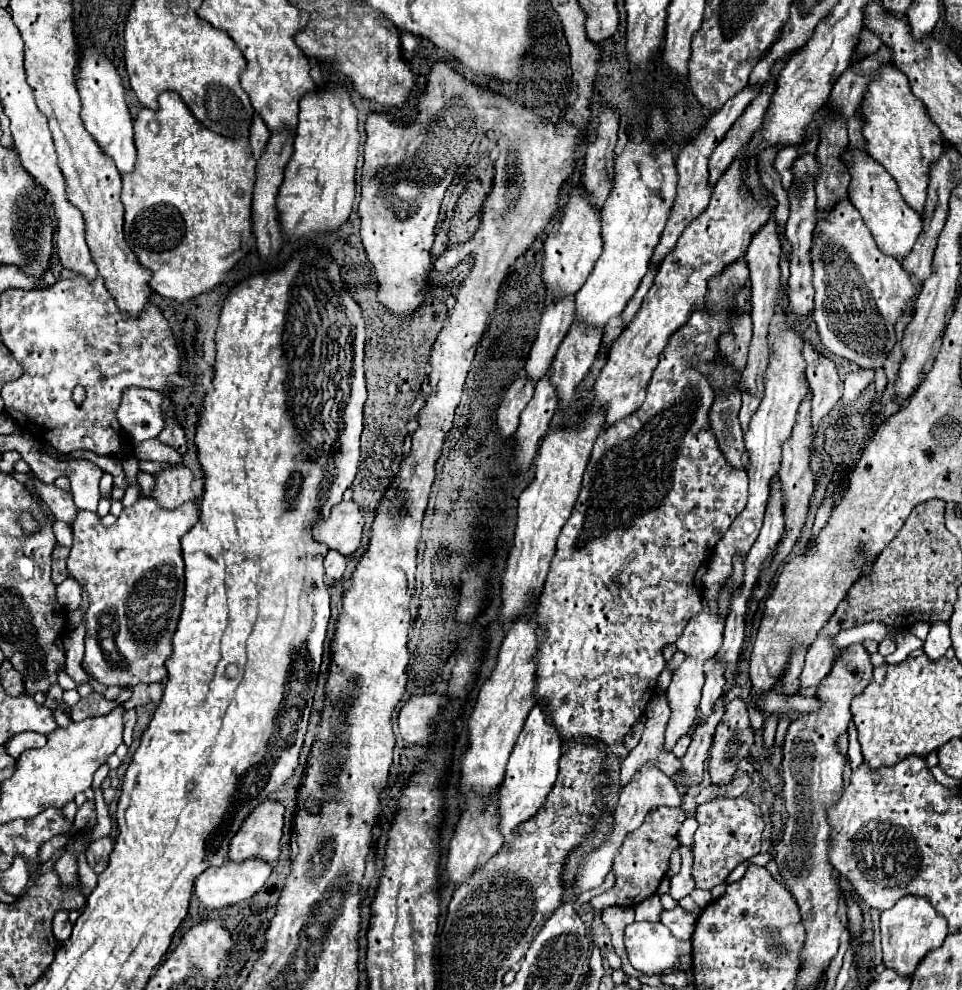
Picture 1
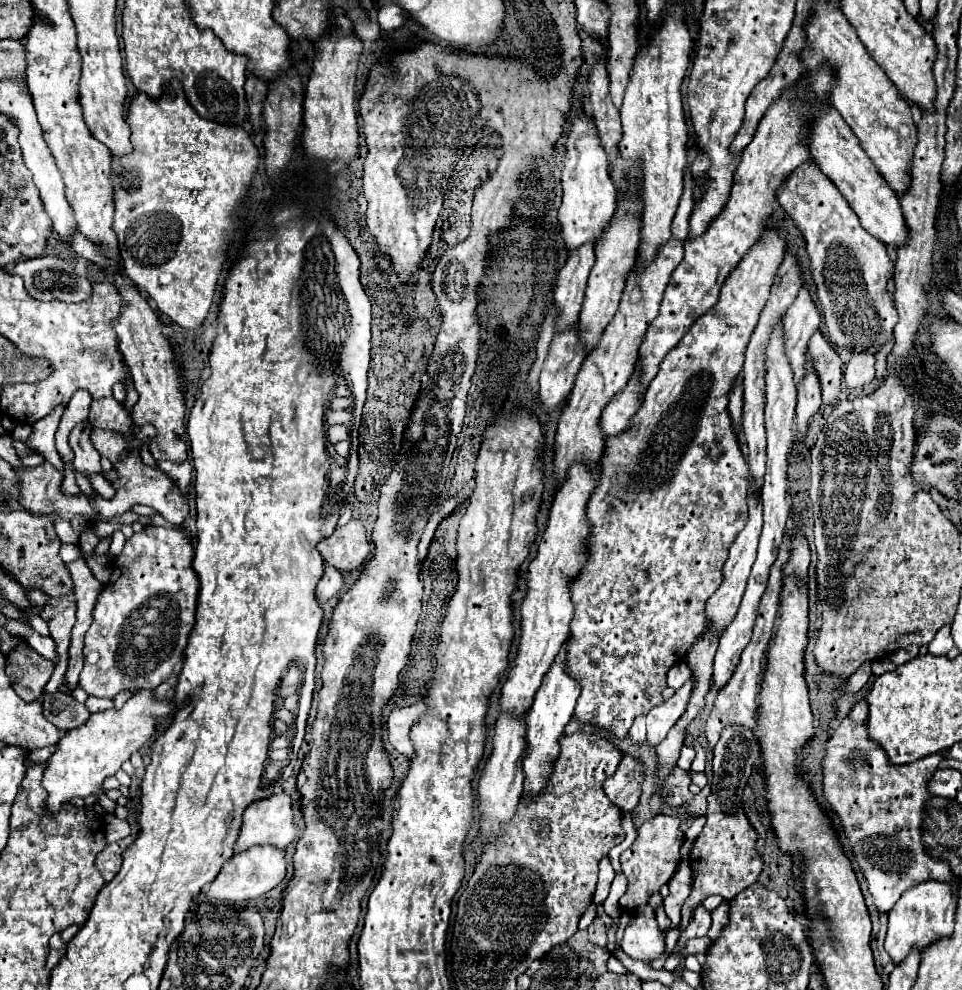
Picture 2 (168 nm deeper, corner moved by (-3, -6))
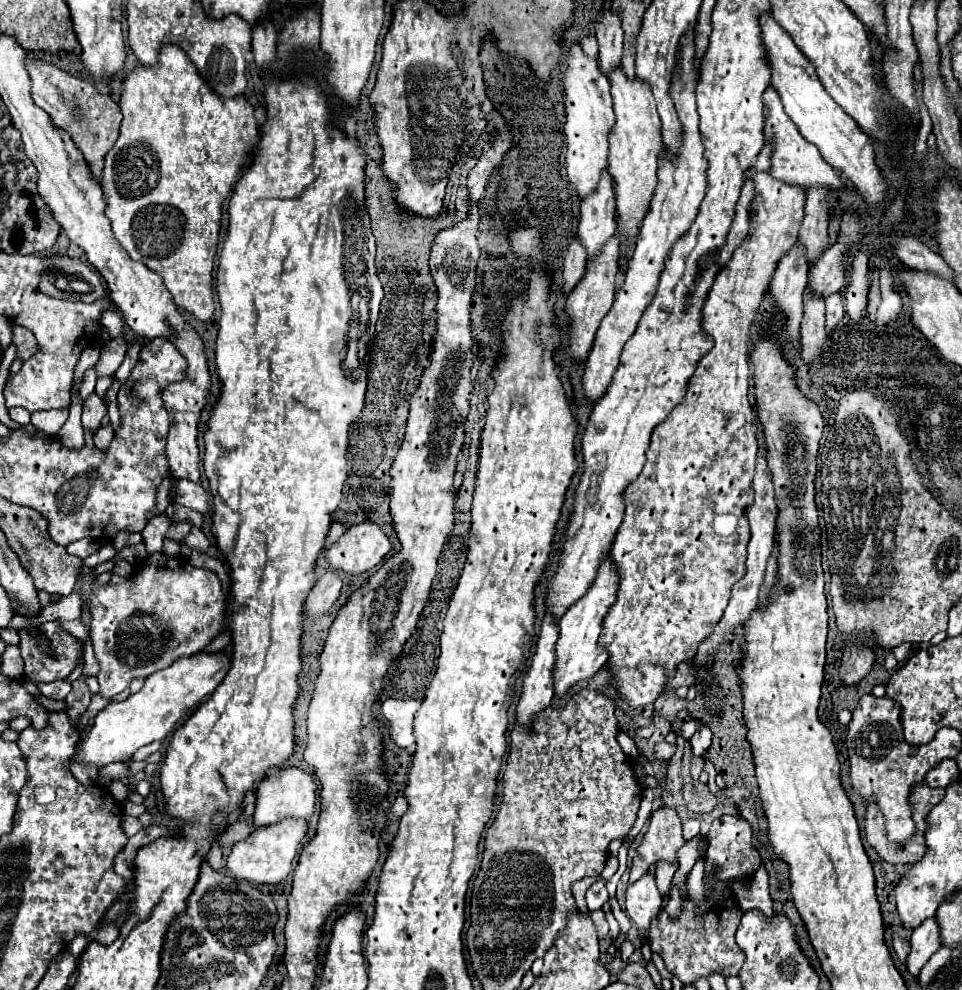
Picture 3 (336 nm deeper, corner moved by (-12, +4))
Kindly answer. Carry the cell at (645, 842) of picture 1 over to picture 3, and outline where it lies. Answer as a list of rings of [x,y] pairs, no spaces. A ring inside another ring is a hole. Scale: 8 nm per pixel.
[[[671,807],[653,811],[649,827],[635,849],[629,883],[635,883],[639,877],[647,875],[657,861],[677,863],[677,851],[683,847],[683,843],[685,839],[681,835],[681,819],[677,811]]]

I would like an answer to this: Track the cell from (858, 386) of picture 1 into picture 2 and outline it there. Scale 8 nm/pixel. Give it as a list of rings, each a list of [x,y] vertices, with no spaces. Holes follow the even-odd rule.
[[[862,351],[852,355],[844,369],[844,379],[850,387],[862,387],[864,383],[874,379],[874,353]]]

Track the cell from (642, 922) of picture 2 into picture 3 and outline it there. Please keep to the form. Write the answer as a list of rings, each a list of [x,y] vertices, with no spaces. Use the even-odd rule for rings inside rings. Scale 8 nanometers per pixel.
[[[653,873],[643,875],[637,883],[627,887],[627,903],[625,903],[627,915],[629,919],[635,921],[641,941],[647,939],[651,921],[659,915],[661,905],[663,905],[663,899],[657,891]]]

